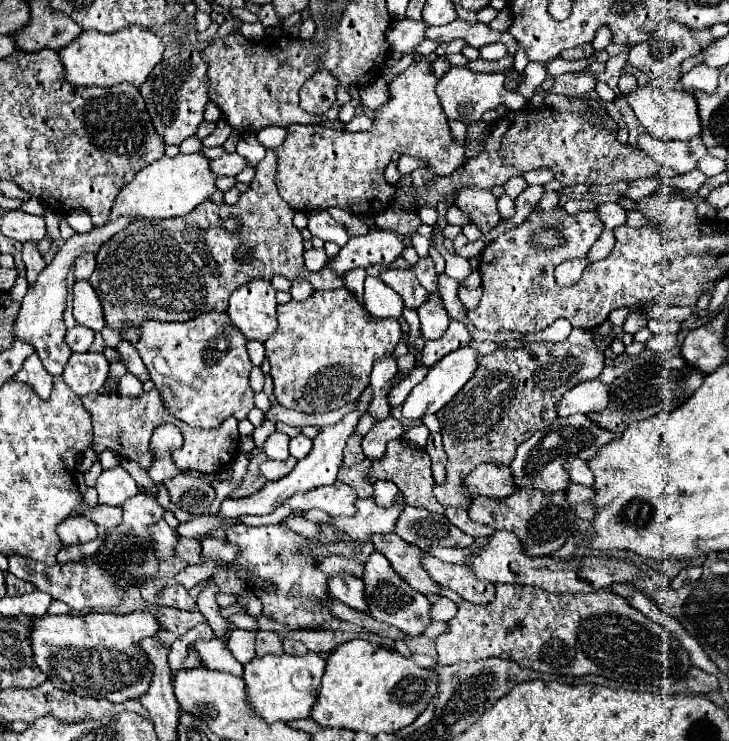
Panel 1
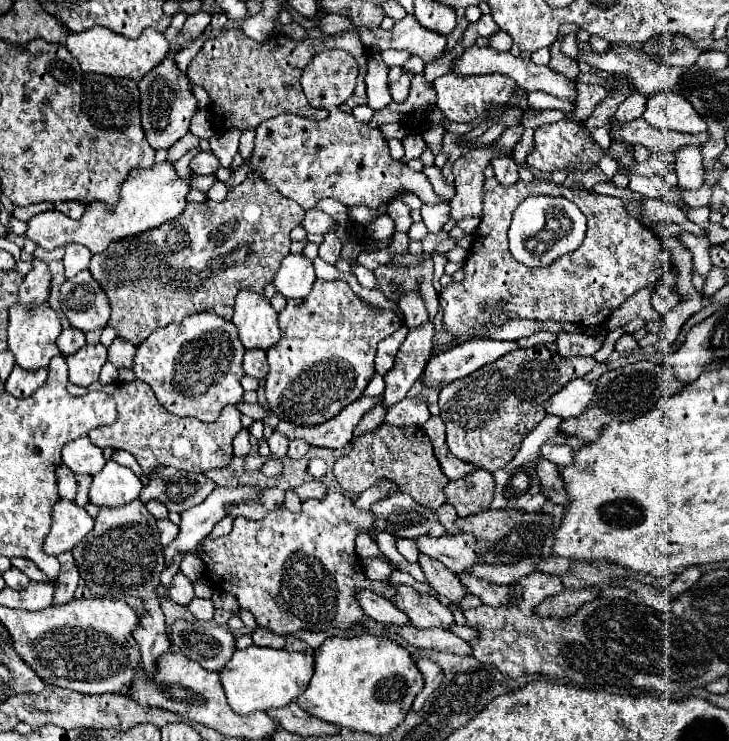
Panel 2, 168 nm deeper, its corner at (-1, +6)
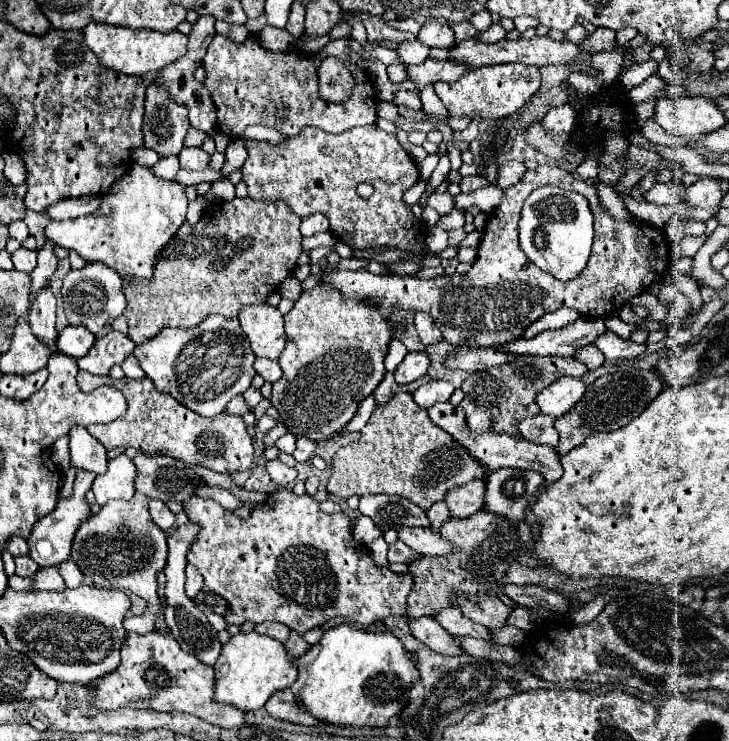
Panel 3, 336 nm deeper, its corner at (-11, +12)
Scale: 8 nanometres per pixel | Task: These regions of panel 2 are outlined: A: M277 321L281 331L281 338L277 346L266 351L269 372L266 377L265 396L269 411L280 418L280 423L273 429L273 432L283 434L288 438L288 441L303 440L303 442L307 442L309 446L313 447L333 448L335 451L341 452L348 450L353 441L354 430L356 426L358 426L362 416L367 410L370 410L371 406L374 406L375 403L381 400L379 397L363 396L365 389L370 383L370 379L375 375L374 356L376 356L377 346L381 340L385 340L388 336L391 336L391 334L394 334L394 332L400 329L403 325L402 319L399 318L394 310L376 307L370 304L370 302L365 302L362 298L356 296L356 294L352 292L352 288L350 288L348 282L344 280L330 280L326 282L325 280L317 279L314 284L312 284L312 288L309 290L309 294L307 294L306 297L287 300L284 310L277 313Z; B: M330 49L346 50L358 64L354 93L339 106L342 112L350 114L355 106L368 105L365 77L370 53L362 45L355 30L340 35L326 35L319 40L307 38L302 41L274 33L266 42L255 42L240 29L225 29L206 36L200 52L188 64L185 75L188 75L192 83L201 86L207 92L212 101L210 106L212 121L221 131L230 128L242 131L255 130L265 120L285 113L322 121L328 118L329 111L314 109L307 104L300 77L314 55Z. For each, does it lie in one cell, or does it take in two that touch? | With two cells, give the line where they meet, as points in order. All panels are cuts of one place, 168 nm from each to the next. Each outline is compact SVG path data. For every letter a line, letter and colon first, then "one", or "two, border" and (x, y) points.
A: two, border (363, 396), (348, 403), (330, 419), (321, 423), (296, 425), (284, 419), (280, 420)
B: one

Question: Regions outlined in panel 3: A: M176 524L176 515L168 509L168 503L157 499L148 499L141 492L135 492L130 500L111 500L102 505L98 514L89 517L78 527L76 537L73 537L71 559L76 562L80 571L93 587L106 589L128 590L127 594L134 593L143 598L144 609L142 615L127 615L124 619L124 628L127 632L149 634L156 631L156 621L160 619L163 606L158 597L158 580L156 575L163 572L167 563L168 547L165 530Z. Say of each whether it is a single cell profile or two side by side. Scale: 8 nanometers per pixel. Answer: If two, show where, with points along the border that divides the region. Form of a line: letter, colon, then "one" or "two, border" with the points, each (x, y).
A: two, border (149, 499), (148, 515), (164, 531)

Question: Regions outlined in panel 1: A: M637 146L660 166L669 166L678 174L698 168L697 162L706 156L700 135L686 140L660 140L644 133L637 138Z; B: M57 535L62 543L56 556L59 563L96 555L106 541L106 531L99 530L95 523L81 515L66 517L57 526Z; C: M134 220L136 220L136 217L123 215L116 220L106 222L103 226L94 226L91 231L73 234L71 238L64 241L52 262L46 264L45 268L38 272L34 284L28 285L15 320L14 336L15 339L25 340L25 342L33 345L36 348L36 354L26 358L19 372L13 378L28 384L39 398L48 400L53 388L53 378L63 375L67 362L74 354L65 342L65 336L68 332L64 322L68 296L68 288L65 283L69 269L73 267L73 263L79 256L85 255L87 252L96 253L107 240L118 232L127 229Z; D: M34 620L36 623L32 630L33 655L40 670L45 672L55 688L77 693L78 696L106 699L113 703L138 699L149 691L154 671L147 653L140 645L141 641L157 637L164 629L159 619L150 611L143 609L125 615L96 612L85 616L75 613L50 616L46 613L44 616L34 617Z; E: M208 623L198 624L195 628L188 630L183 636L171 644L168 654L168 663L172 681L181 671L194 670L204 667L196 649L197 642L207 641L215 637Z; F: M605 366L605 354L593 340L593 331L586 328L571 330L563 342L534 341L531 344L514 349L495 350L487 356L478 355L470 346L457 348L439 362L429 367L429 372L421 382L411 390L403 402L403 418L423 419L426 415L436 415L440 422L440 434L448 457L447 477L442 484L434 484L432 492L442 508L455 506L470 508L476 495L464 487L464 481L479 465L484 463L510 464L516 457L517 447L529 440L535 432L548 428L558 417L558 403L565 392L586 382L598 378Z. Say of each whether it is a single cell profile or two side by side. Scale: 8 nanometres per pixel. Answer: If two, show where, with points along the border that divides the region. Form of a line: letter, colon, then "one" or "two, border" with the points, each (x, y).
A: one
B: two, border (99, 530), (92, 540), (62, 545)
C: two, border (36, 352), (43, 367), (53, 377)
D: one
E: one
F: two, border (478, 355), (474, 372), (451, 401), (435, 414)

